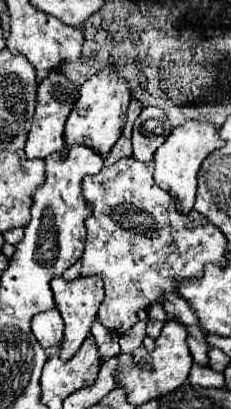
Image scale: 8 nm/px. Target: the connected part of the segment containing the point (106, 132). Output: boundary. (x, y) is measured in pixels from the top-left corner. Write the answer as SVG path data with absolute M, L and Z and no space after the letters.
M109 63L107 67L103 67L99 73L95 73L81 85L79 99L65 125L67 145L83 143L87 147L93 147L97 153L105 157L125 127L129 101L131 101L131 89L129 89L127 79L117 75L115 65Z

